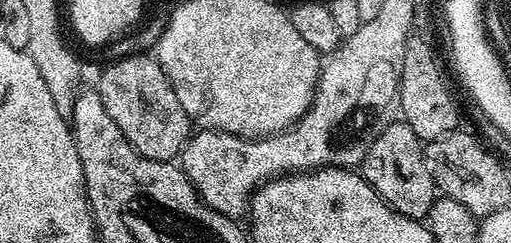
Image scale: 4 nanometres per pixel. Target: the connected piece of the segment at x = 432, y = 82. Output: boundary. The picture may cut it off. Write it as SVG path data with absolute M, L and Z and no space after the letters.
M419 35L412 36L405 47L405 63L401 71L401 87L399 88L399 107L402 120L406 121L409 127L413 127L415 134L424 143L437 139L446 133L454 133L460 128L459 109L455 106L455 97L451 94L451 89L447 86L447 81L443 78L438 63L435 62L435 53L431 50L430 43L422 41Z

